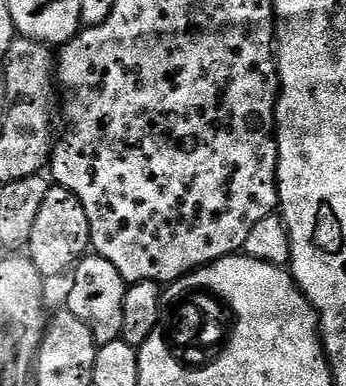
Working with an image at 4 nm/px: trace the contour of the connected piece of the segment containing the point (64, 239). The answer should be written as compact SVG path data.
M56 184L48 187L26 247L31 262L45 280L68 273L83 258L90 247L88 219L81 202L71 191Z

